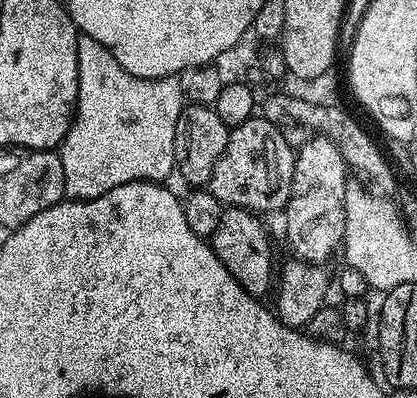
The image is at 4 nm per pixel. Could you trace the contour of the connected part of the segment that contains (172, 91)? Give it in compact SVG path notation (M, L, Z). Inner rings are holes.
M78 34L79 93L73 124L61 142L59 154L63 161L65 194L70 200L94 199L119 185L128 183L161 183L174 174L175 125L179 113L187 105L180 78L140 79L127 73L115 57L95 37Z

